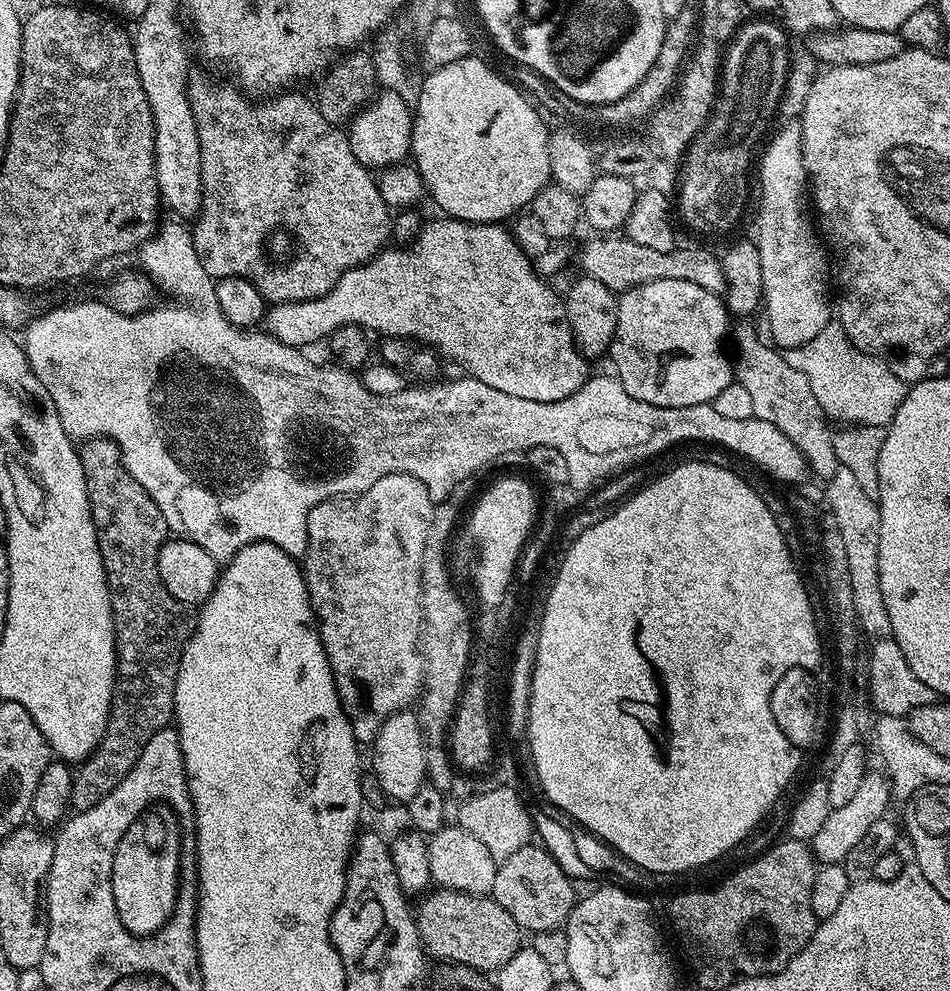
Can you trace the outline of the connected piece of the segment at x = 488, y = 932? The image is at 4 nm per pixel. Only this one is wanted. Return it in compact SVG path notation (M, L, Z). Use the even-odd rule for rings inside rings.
M436 886L424 898L414 915L420 931L420 942L429 957L441 956L449 960L449 965L494 974L506 966L506 962L510 962L510 958L514 958L522 947L522 930L518 922L514 922L514 917L504 907L498 906L491 895L475 896Z

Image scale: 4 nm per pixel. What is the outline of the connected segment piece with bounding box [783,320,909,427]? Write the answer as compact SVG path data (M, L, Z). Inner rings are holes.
M836 320L829 321L829 324L815 335L815 338L802 346L785 349L783 355L794 370L799 370L806 375L810 388L814 391L815 398L818 399L818 404L824 410L824 415L831 421L840 421L837 422L840 424L887 427L892 422L894 414L897 413L898 406L905 400L905 394L909 389L907 381L898 378L884 363L858 350Z

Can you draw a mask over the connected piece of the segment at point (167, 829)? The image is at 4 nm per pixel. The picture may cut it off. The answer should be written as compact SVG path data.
M153 806L132 823L130 830L126 830L118 842L112 871L114 906L118 910L118 918L122 918L122 926L126 926L134 936L153 936L172 917L178 899L176 883L180 880L180 824L176 819L178 816L173 809Z

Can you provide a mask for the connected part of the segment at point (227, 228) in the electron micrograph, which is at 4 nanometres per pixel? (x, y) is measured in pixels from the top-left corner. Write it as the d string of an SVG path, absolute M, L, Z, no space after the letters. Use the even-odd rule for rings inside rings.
M189 83L188 101L192 104L192 113L196 119L196 129L200 139L200 149L202 150L202 202L200 203L200 215L195 217L191 225L192 245L198 254L198 262L202 262L202 270L210 274L213 281L222 278L246 278L251 280L255 288L264 295L268 302L287 302L290 300L316 300L319 296L324 296L337 284L346 274L346 270L358 267L371 260L377 252L381 251L389 243L392 235L393 213L388 204L382 198L380 185L374 179L373 173L354 158L354 150L350 150L347 131L343 127L331 124L326 118L322 118L319 107L311 99L307 100L300 92L284 90L279 93L269 104L251 104L247 100L249 97L243 91L227 88L224 84L196 84ZM279 228L285 228L288 236L292 239L292 244L296 249L292 252L292 261L289 264L276 265L276 260L284 256L280 248L273 252L264 252L264 243L268 240L271 232L276 232Z

